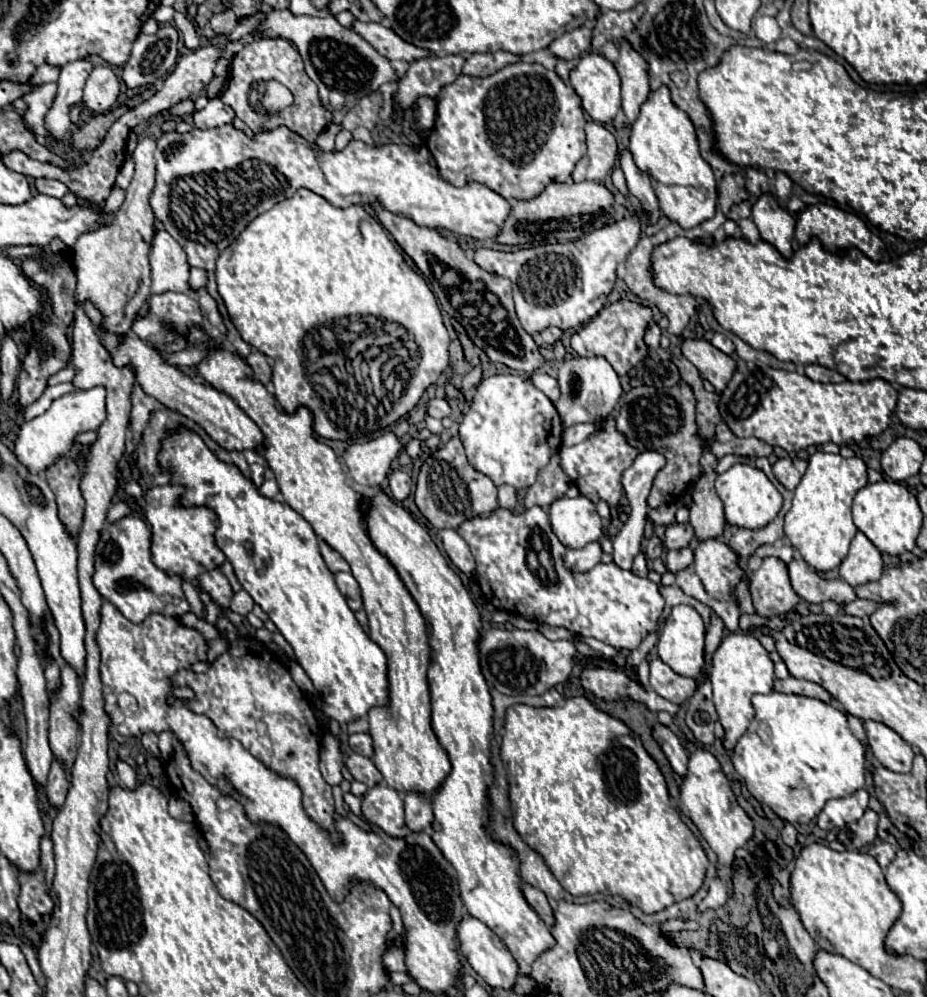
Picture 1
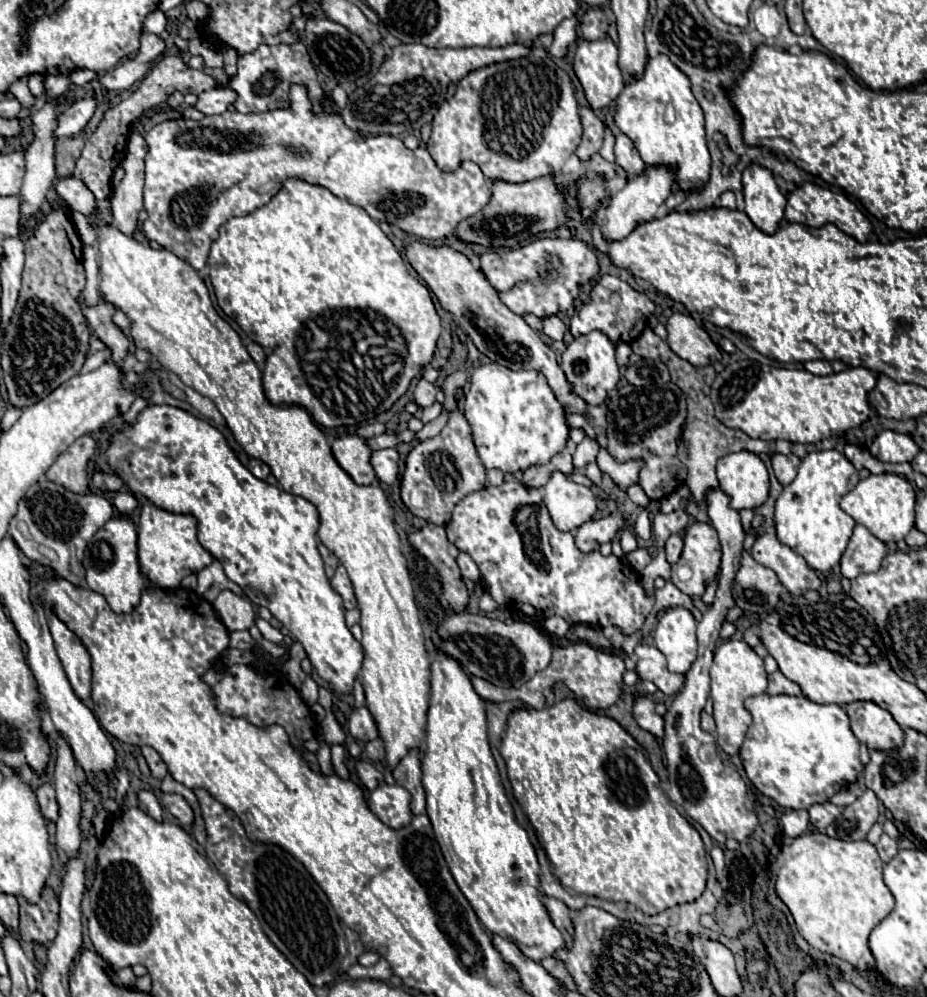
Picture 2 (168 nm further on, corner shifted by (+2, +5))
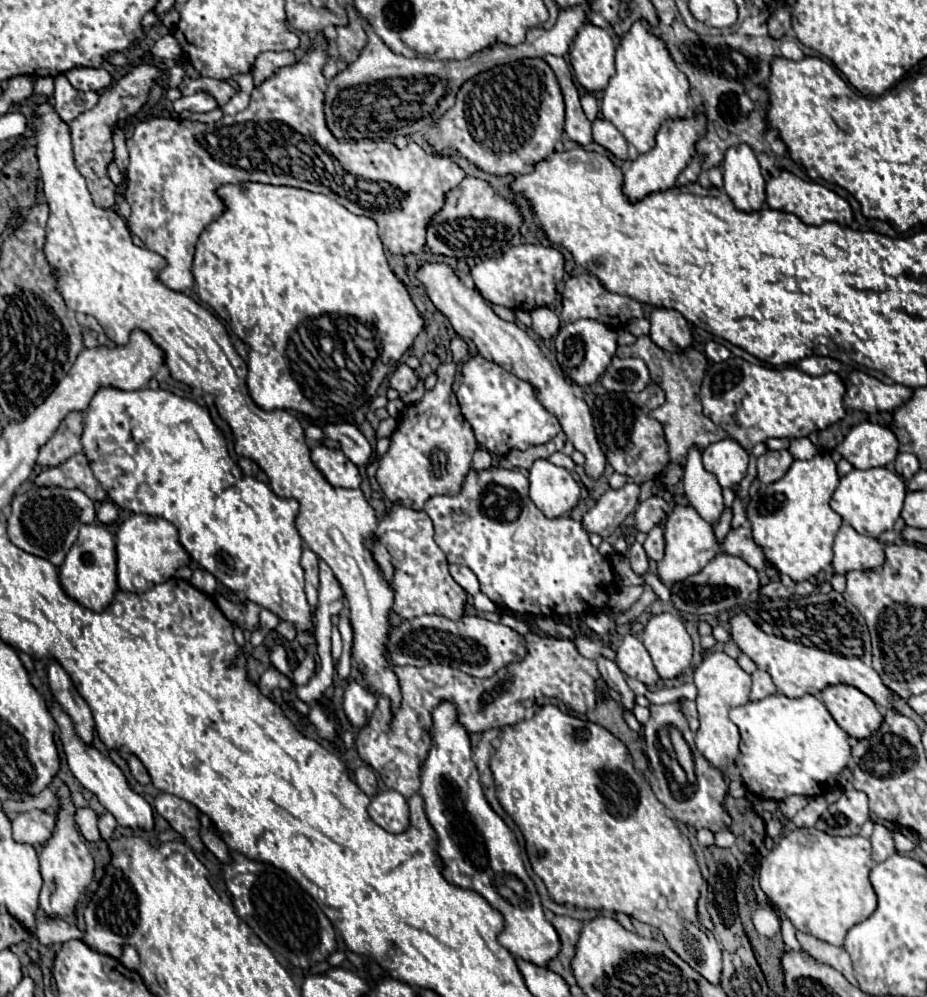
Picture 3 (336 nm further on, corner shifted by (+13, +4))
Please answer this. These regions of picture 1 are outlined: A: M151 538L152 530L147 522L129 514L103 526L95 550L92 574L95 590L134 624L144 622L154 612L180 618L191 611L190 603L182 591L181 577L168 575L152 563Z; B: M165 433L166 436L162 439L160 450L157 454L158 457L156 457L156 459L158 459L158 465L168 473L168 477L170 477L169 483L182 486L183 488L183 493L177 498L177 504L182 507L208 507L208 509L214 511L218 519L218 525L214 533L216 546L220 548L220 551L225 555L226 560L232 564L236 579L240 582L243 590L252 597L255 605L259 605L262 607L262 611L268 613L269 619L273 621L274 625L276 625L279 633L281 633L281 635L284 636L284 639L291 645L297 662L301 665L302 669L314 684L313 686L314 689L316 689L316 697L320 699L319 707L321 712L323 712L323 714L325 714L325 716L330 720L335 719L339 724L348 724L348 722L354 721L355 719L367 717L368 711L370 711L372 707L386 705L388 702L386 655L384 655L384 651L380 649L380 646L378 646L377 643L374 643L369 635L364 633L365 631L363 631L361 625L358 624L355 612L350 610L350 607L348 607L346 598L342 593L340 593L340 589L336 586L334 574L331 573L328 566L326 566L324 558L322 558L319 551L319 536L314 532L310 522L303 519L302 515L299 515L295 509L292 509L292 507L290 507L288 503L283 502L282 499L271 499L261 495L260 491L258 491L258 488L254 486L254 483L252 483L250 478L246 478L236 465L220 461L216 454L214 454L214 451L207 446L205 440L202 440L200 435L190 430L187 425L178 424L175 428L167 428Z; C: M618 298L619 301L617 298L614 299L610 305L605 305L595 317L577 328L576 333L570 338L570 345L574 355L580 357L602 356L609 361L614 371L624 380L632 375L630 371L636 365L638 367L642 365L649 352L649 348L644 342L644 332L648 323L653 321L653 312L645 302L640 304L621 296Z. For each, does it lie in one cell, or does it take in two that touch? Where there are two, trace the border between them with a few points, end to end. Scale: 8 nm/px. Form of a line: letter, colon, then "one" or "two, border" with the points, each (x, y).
A: one
B: one
C: one

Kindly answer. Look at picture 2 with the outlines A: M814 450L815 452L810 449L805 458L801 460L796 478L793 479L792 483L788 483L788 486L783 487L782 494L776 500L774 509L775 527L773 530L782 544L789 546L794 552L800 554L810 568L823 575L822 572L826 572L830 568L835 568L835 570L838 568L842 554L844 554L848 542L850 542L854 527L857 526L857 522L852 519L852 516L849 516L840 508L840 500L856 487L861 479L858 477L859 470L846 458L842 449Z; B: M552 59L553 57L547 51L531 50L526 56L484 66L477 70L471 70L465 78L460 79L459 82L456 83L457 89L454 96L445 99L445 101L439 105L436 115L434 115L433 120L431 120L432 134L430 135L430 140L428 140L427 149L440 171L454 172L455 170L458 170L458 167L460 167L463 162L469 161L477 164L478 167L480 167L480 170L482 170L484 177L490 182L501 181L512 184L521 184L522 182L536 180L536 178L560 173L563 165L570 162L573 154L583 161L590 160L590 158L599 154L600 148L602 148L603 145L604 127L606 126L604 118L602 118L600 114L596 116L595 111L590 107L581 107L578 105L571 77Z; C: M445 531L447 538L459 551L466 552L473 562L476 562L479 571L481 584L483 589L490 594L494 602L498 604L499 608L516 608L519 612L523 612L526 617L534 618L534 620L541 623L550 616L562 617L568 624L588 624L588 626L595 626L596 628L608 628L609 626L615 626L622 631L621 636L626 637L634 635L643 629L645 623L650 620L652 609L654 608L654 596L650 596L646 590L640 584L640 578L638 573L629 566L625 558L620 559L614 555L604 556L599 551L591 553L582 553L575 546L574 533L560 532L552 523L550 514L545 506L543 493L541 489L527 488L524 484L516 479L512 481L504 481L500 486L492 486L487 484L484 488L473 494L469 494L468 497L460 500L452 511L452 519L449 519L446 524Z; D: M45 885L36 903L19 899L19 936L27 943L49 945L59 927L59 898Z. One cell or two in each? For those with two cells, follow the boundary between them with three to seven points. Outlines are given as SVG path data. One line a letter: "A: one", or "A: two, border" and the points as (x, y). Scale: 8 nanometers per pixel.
A: one
B: two, border (581, 107), (578, 110), (578, 115), (582, 127), (582, 135), (575, 153)
C: one
D: one

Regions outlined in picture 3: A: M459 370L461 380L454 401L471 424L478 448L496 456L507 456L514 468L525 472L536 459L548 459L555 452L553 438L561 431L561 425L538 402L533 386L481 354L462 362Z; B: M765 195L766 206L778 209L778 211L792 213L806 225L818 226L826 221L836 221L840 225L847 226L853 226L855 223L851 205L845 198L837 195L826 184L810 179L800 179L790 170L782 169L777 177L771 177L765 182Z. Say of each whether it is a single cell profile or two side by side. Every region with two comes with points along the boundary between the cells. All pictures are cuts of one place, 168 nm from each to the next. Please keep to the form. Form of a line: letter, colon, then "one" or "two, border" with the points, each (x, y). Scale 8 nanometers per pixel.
A: two, border (552, 440), (550, 439), (540, 444), (532, 444), (523, 449), (513, 447), (505, 455)
B: one

